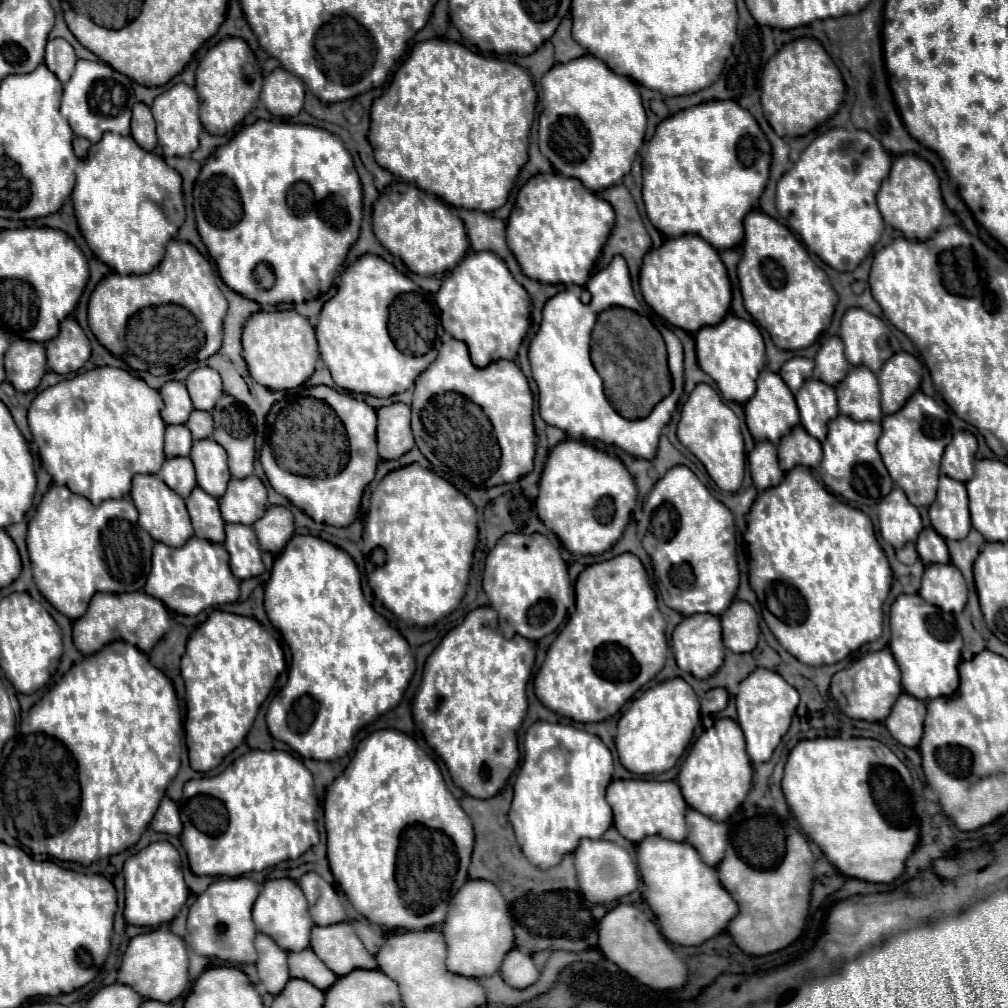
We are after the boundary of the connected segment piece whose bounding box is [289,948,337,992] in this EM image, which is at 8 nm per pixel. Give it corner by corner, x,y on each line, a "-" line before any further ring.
311,948
301,952
289,952
289,970
291,978
309,980
309,984
321,988
323,992
337,980
337,976
317,958

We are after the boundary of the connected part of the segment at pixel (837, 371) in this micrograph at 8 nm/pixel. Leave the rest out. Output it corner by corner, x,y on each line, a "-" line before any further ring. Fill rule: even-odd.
829,336
823,340
817,356
815,356
815,372
813,378
821,380
829,386
839,384
847,372
849,372
849,362
845,360
845,348
841,344
839,336

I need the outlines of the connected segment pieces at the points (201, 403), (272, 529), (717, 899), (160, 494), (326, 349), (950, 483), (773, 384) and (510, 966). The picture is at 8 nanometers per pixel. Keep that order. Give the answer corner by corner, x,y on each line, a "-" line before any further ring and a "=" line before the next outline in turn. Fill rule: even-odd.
207,366
193,370
187,376
185,386
193,400
193,406
201,408
205,412
211,412
215,408
217,400
223,396
219,372
215,372
213,368
207,368
=
269,506
265,516
253,524
261,550
279,554
293,536
293,514
285,506
=
647,836
637,846
637,858
639,858
641,880
645,886
643,896
649,904
649,908
653,910
653,914
657,916
659,928
669,942
679,944
679,946
699,946
705,940
723,932
727,928
727,924
731,922
731,918
737,914
737,904
729,896
729,892
725,892
725,888
719,884
717,870
709,868
697,856
697,850
689,842
671,842
661,836
=
133,476
133,490
131,490
133,504
139,510
139,524
145,528
153,540
169,544
169,546
181,546
185,540
193,536
193,526
185,508
185,500
177,496
159,476
=
371,254
361,256
353,266
349,266
345,272
341,272
339,282
337,282
337,294
323,306
316,326
316,338
319,352
321,352
321,360
329,368
333,380
339,388
349,390
349,392
377,396
377,398
389,398
393,394
401,394
401,392
413,388
417,376
435,360
435,356
439,352
439,342
437,342
439,340
439,336
437,336
439,318
437,318
435,308
427,300
421,300
423,296
405,294
405,292
415,292
415,290
417,290
417,286
413,284
411,278
401,274
395,266
391,266
383,258
371,256
-
399,294
405,294
405,296
401,296
405,300
401,300
403,306
399,308
399,314
403,318
407,318
405,322
409,324
409,328
405,332
401,332
401,338
395,340
395,344
397,344
395,346
389,336
389,330
387,330
387,318
389,318
389,304
=
949,476
939,478
937,498
929,506
929,522
945,540
963,540
969,534
971,516
963,482
=
763,370
759,374
757,392
745,404
745,416
747,416
747,428
749,428
751,436
755,440
769,440
773,444
777,444
777,440
781,440
781,436
785,436
785,432
789,432
789,428
793,428
793,424
799,424
799,412
797,412
793,392
781,380
781,376
771,370
=
513,948
505,956
499,974
511,988
517,988
517,990
523,990
523,988
535,984
539,978
539,970
535,968
531,956
519,952
517,948

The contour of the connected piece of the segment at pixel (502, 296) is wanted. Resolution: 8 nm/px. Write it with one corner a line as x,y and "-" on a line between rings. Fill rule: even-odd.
469,252
463,262
443,278
435,302
441,310
443,328
467,344
477,368
485,368
493,360
517,358
523,336
529,330
531,300
499,256
493,256
493,252

